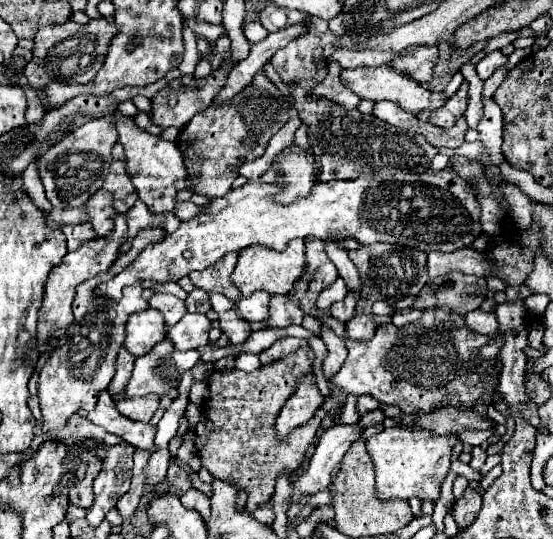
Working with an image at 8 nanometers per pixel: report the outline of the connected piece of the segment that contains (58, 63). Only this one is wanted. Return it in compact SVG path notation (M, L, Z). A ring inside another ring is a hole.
M99 17L99 19L91 19L85 25L79 25L75 21L67 21L59 27L43 27L41 31L37 31L35 35L35 49L33 49L33 61L27 63L27 67L23 69L23 73L29 79L29 85L33 89L43 89L53 81L59 83L89 83L97 71L103 67L103 59L107 57L109 45L115 37L115 23L111 23L111 19ZM73 53L81 53L81 61L79 65L73 65L71 55Z

